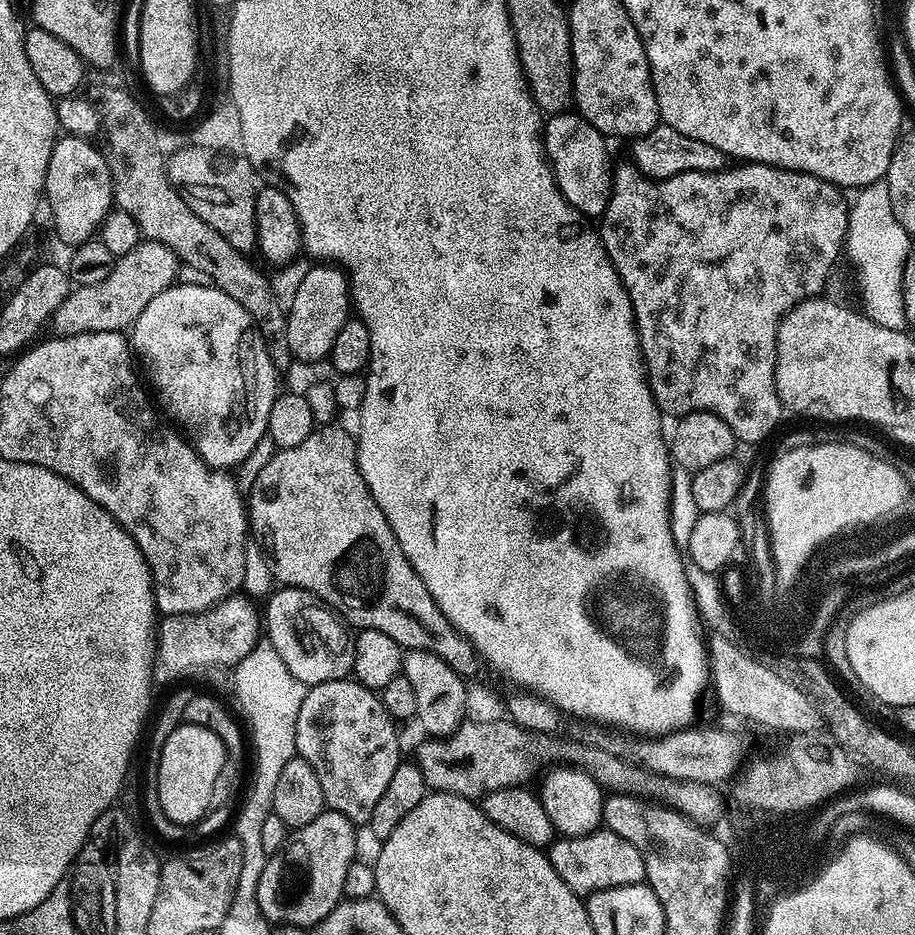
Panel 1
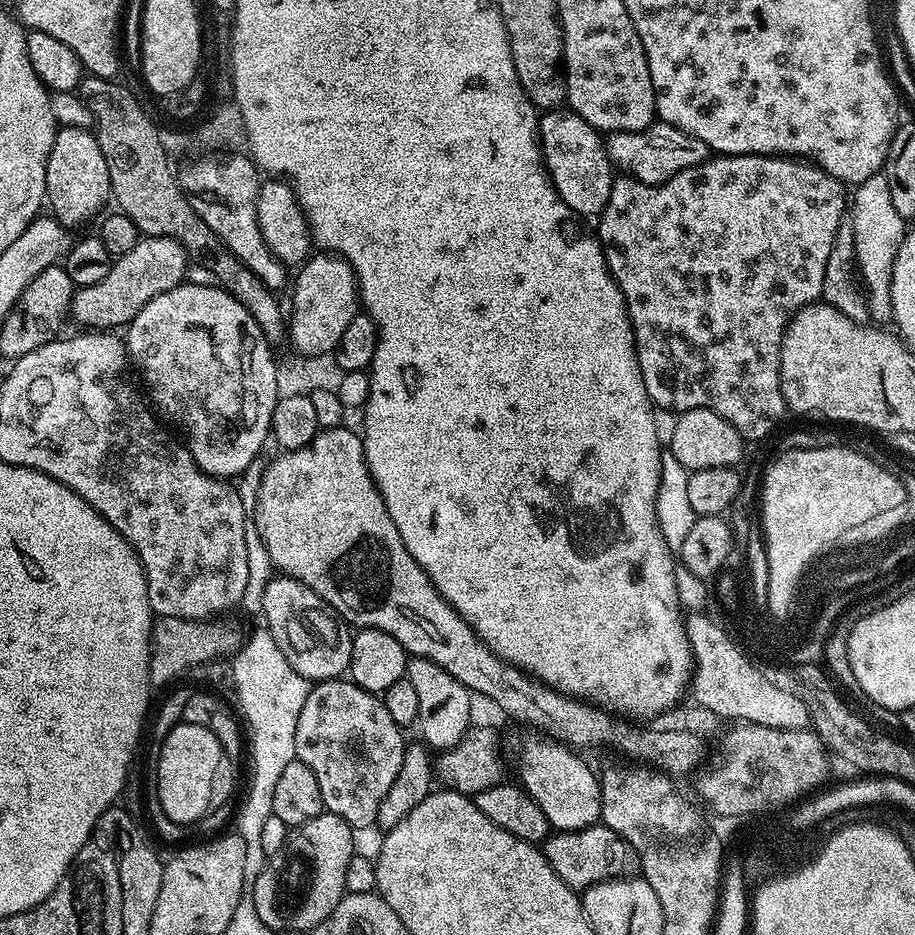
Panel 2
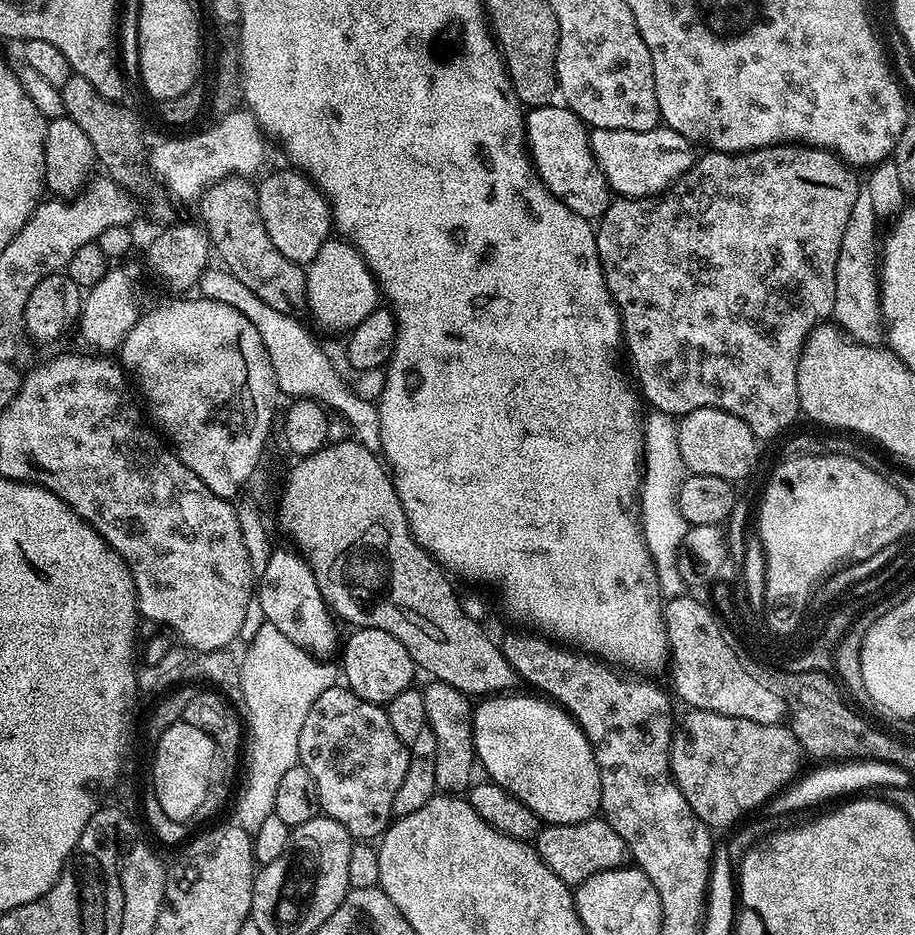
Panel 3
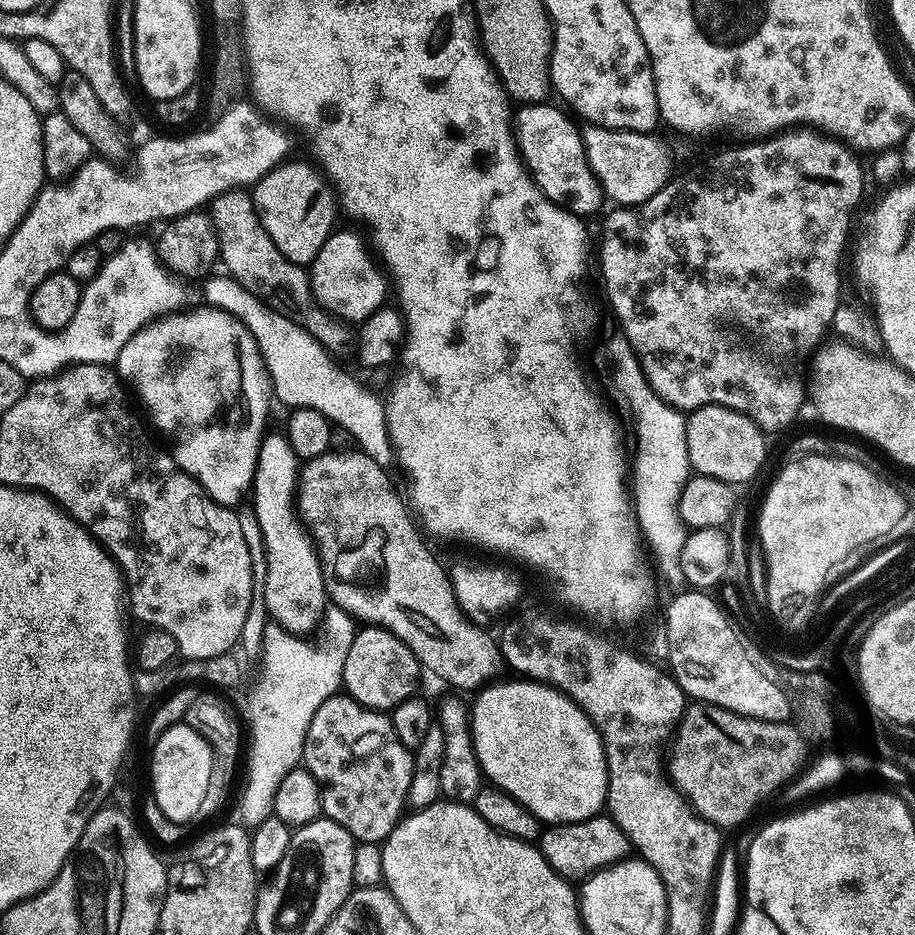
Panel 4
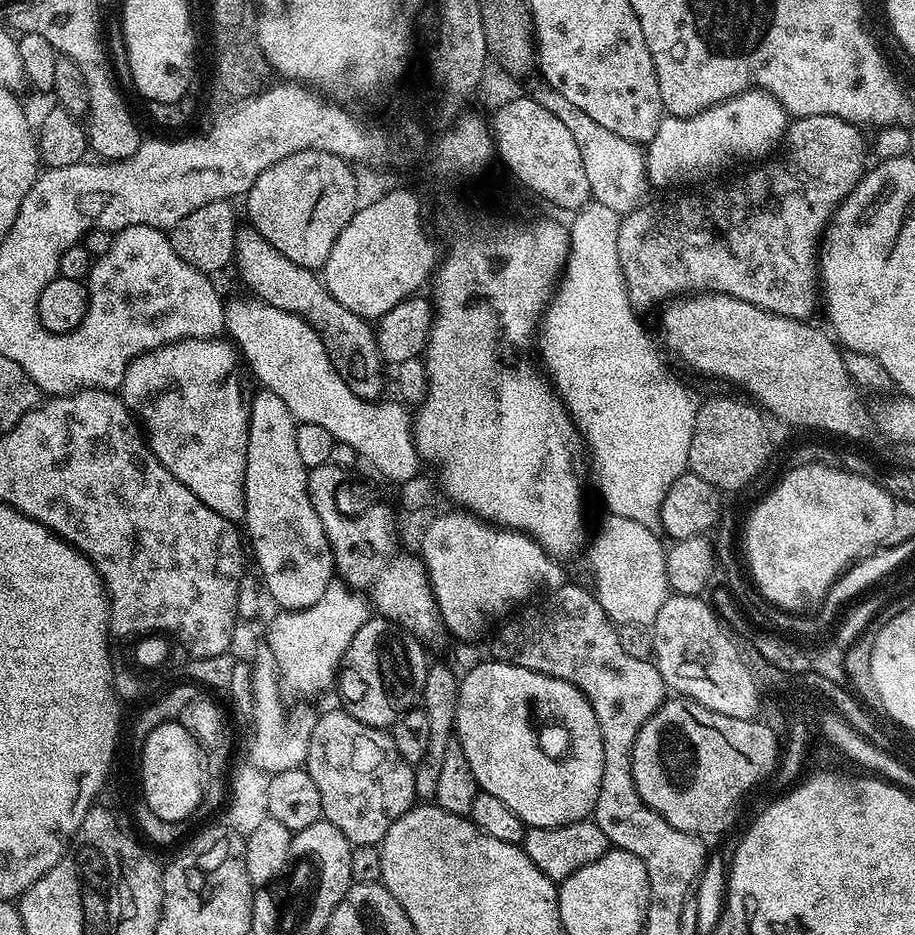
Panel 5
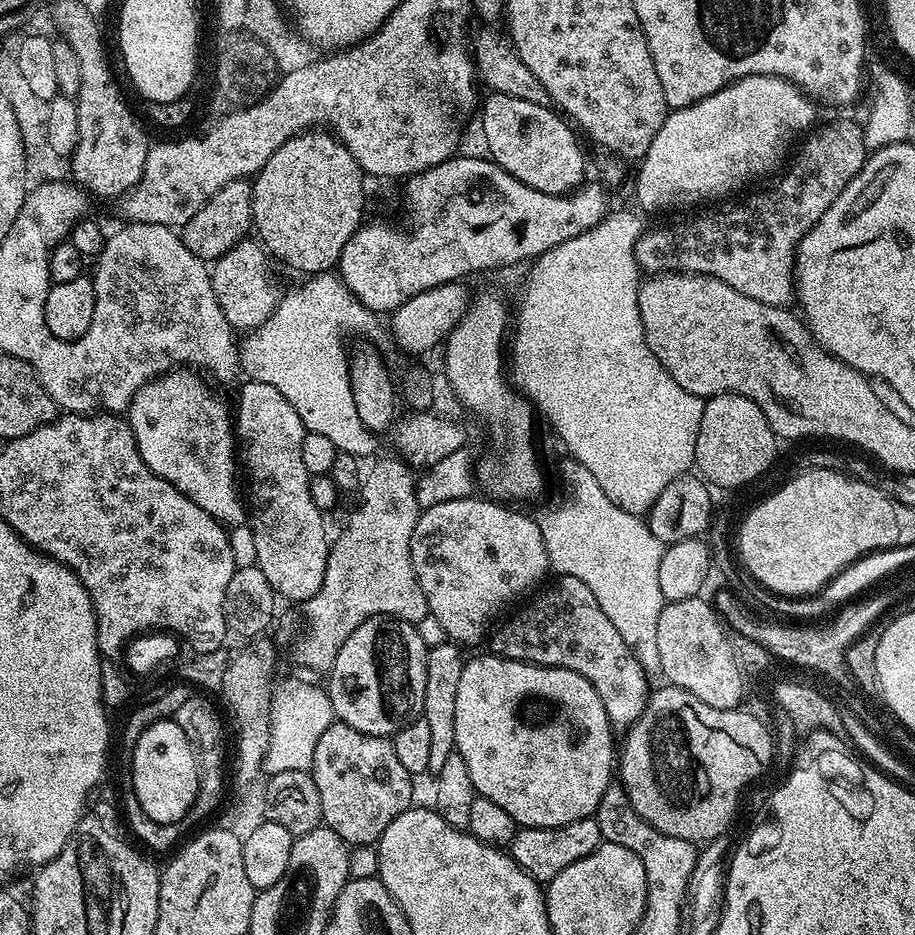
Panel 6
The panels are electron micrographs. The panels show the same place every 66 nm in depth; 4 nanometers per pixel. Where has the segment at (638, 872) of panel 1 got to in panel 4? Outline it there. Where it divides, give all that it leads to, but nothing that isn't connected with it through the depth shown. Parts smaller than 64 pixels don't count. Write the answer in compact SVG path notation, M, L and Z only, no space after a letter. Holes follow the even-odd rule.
M607 814L591 816L588 820L573 824L545 827L540 833L538 847L552 869L569 882L583 881L601 868L608 868L609 865L625 859L630 852L628 839Z

